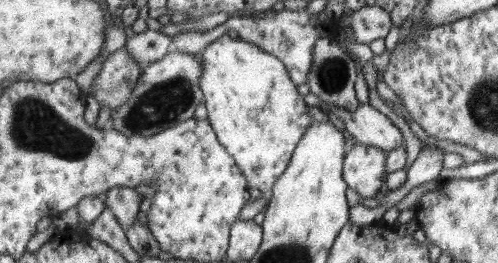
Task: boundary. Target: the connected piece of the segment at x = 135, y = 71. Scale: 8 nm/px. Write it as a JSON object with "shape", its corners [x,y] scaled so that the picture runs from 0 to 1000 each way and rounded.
{"shape":[[[255,183],[223,202],[199,285],[185,319],[187,369],[199,388],[199,403],[215,403],[227,426],[251,395],[263,373],[263,350],[275,327],[287,278],[287,251],[279,247]]]}

